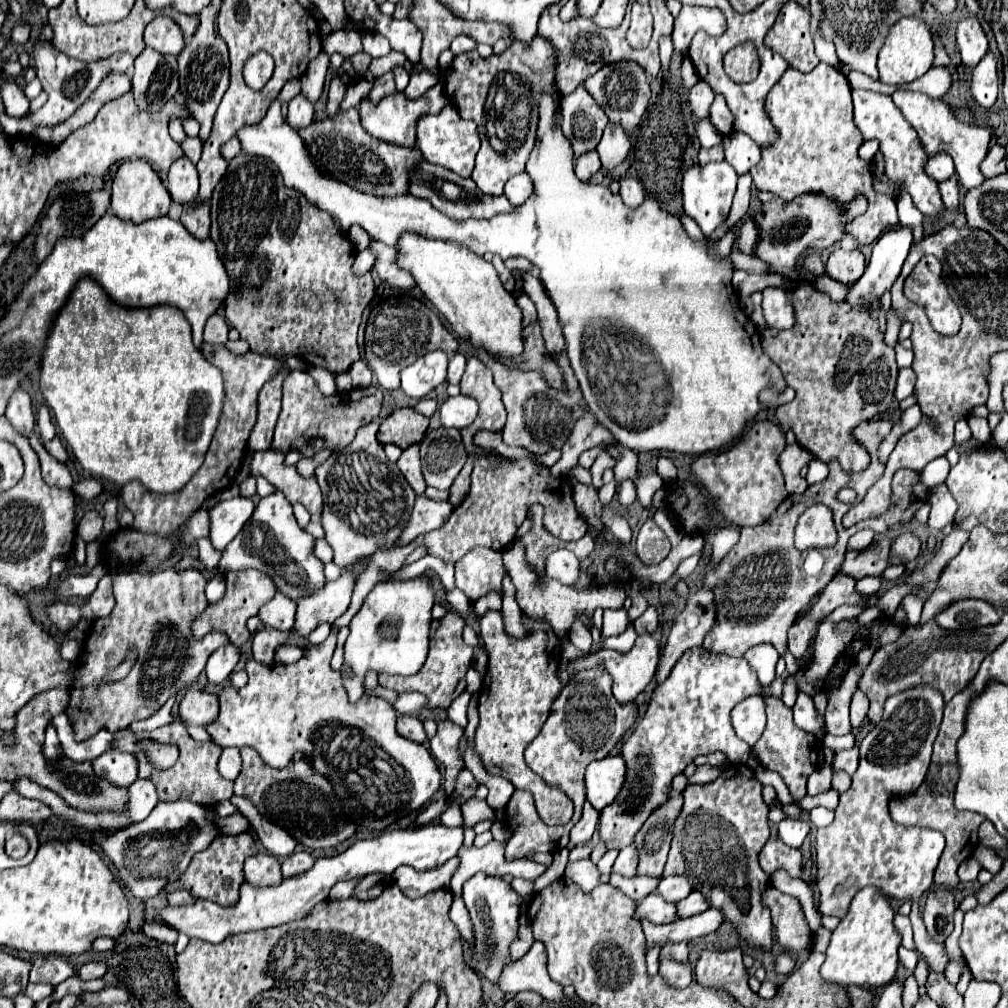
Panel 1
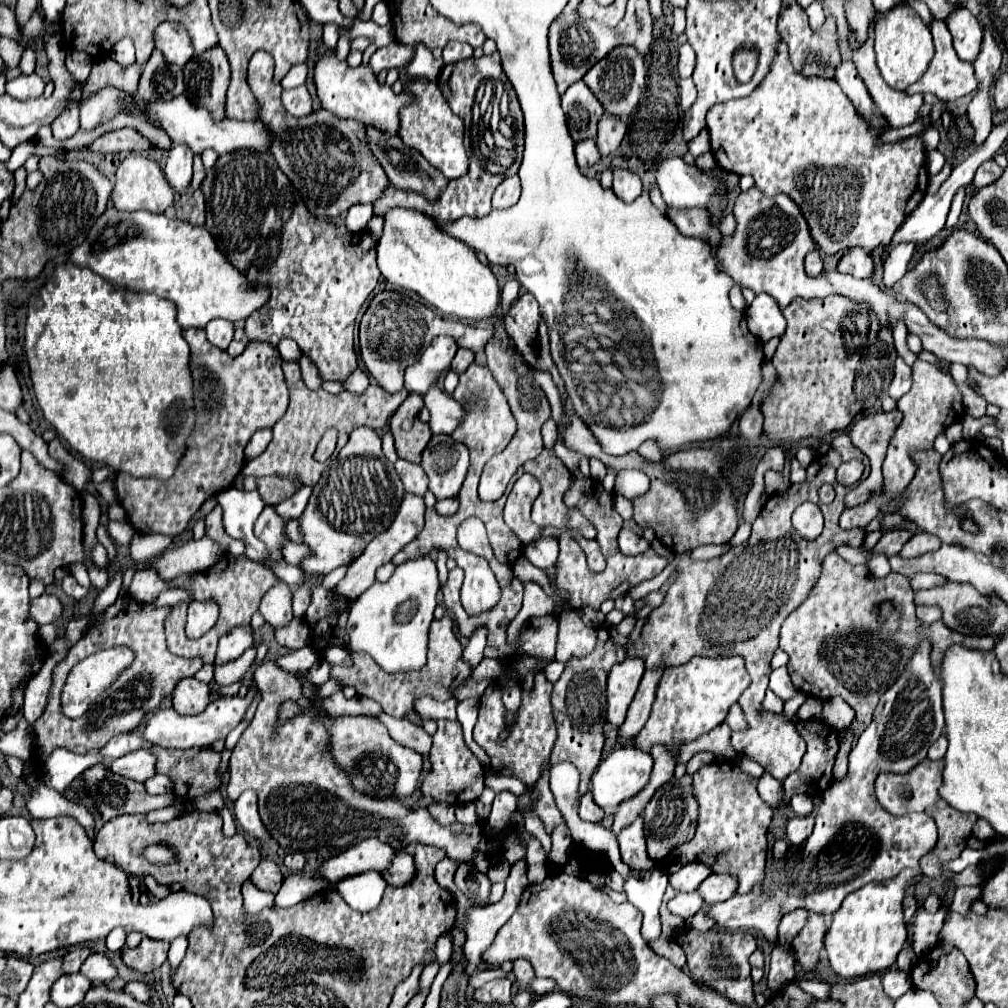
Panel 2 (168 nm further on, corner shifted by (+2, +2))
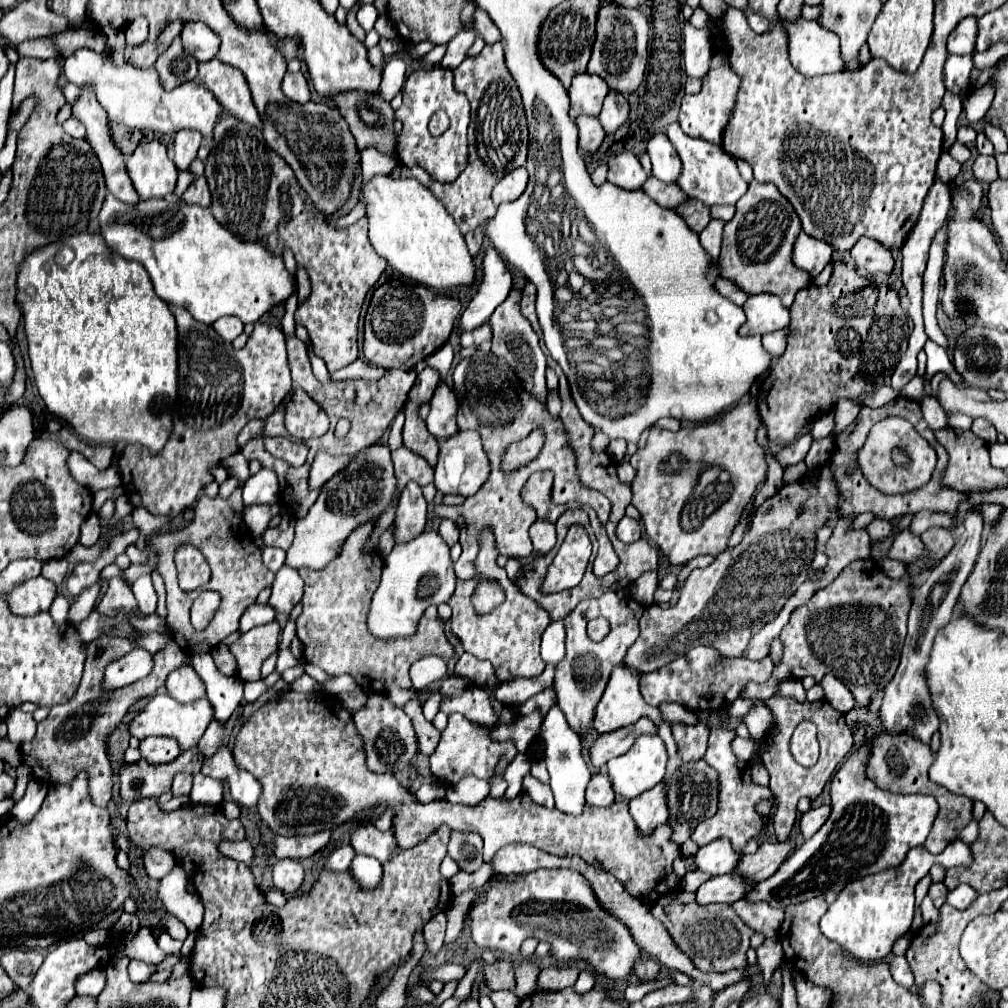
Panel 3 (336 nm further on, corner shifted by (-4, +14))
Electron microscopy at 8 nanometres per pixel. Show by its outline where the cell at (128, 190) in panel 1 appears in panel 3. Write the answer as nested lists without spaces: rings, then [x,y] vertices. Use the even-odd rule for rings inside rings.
[[[160,141],[142,143],[126,161],[128,175],[140,199],[166,197],[174,193],[178,169],[166,153],[166,145]]]

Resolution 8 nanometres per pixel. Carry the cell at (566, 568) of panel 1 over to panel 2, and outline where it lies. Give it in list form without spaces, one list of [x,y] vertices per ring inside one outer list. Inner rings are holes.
[[[538,537],[526,545],[524,555],[532,565],[544,571],[554,569],[554,563],[558,559],[558,541],[556,537]]]

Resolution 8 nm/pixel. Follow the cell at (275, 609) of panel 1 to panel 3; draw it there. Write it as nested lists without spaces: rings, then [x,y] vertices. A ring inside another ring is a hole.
[[[284,565],[284,569],[276,573],[276,579],[272,583],[270,605],[274,607],[276,613],[290,615],[294,605],[302,599],[302,593],[304,593],[304,583],[300,581],[298,571]]]

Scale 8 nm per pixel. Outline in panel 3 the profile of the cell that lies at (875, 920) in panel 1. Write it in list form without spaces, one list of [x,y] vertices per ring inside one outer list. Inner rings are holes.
[[[954,841],[942,853],[932,855],[924,847],[912,849],[904,865],[888,871],[868,875],[864,879],[848,883],[838,899],[830,905],[826,915],[820,919],[820,931],[836,941],[848,955],[858,961],[876,961],[892,951],[892,945],[908,933],[914,915],[914,885],[928,875],[932,865],[956,867],[972,865],[972,849],[968,843]]]

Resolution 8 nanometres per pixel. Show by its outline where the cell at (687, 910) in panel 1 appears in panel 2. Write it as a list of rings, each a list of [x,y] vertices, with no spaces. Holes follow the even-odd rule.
[[[712,873],[702,885],[700,885],[700,895],[704,897],[706,905],[716,905],[720,901],[726,901],[736,895],[738,879],[730,875],[716,875]]]

